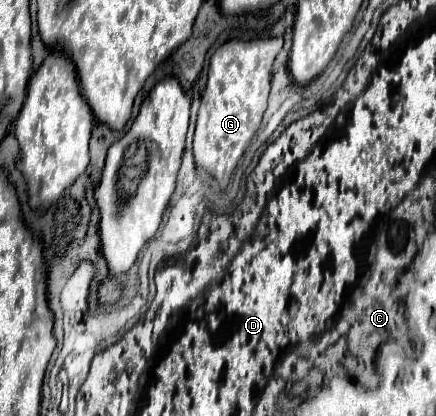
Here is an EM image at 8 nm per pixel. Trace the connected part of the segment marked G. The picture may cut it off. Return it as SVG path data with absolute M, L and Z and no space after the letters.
M283 37L236 38L223 43L209 61L209 79L197 115L193 153L195 163L213 175L221 187L227 187L237 161L259 129L271 87L271 65L281 47Z

